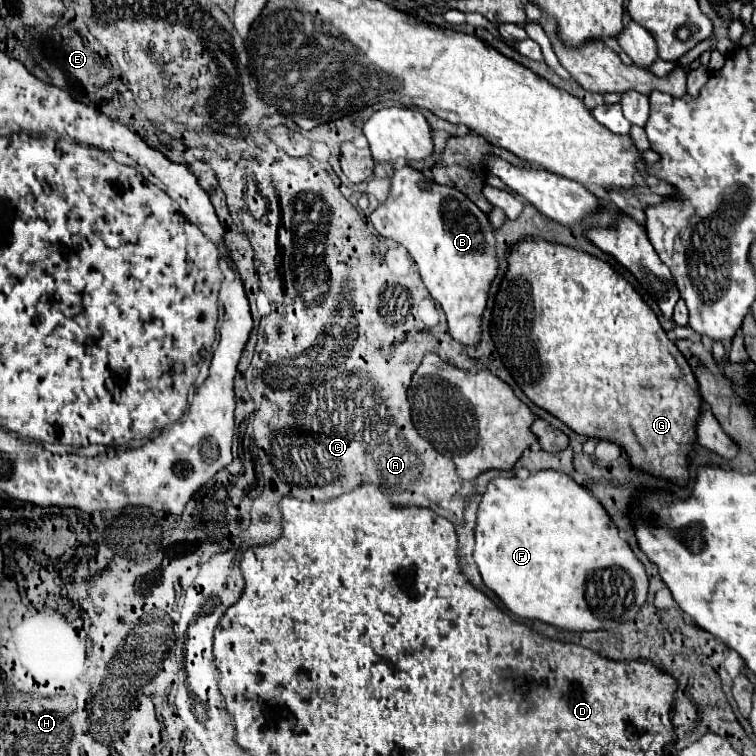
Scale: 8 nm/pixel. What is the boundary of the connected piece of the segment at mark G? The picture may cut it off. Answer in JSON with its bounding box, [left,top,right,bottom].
[491,239,703,485]

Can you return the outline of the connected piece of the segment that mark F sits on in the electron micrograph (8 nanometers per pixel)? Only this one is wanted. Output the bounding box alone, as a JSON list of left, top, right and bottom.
[475,471,647,631]

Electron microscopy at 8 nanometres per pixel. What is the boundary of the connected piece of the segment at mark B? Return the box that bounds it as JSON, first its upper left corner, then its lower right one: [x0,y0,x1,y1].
[371,167,499,347]

